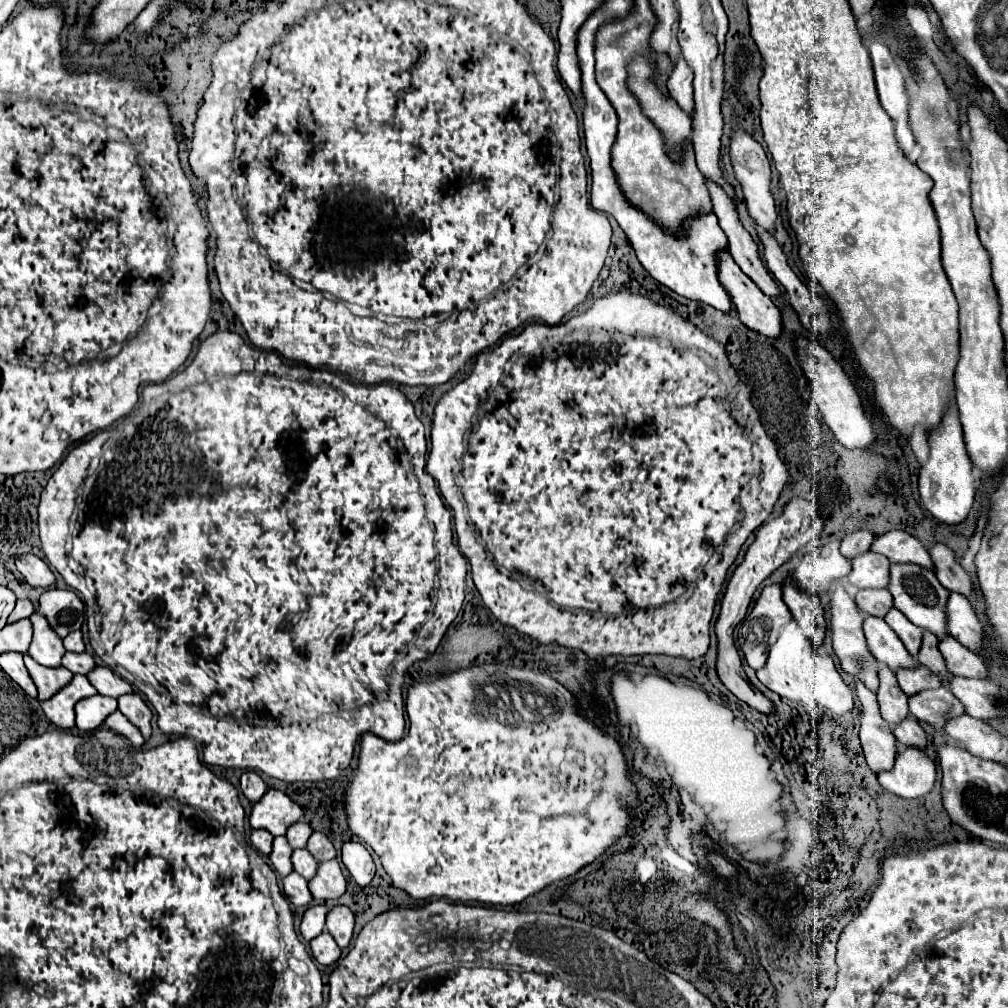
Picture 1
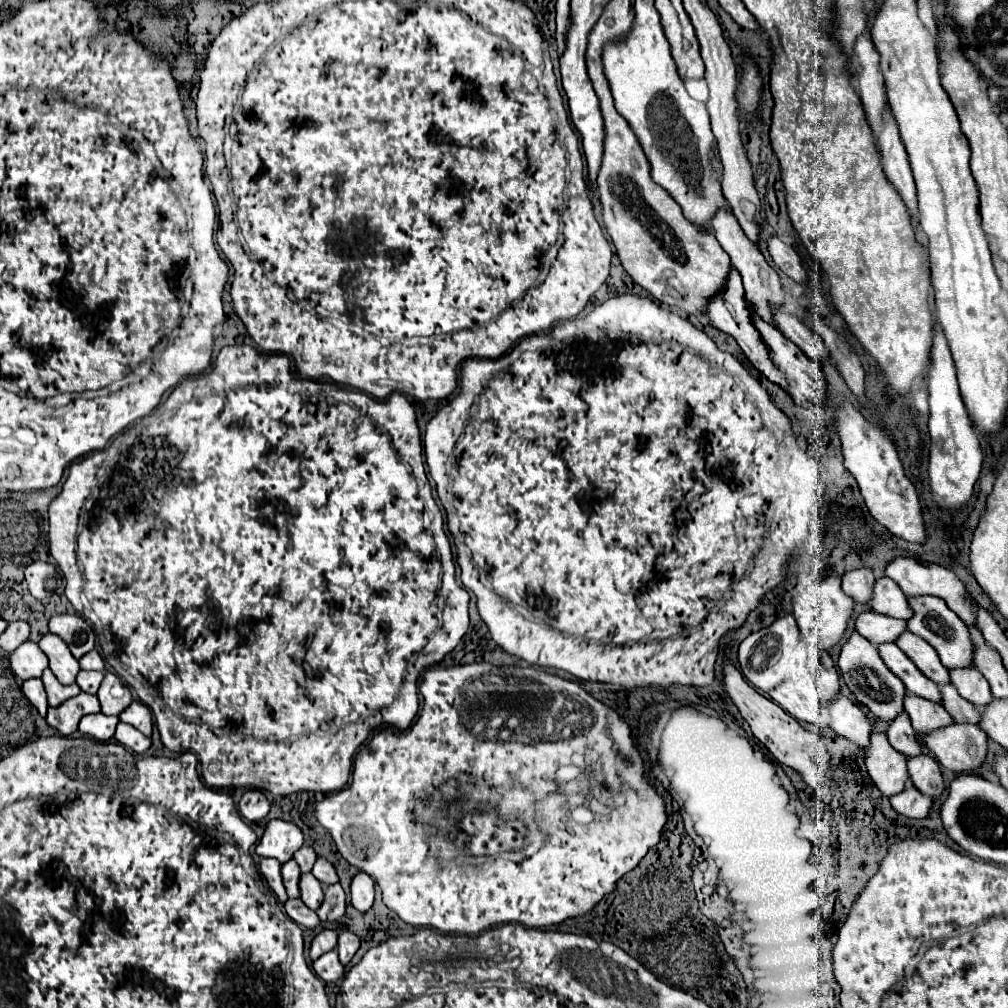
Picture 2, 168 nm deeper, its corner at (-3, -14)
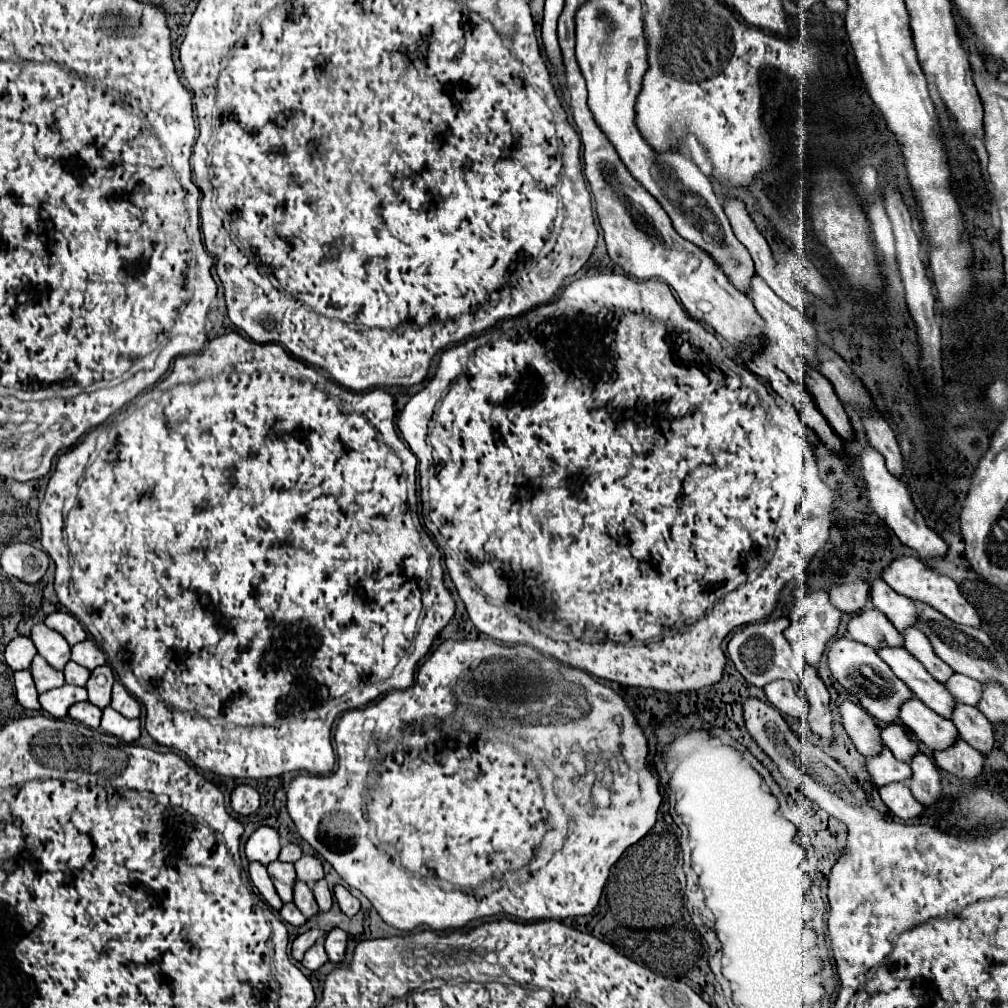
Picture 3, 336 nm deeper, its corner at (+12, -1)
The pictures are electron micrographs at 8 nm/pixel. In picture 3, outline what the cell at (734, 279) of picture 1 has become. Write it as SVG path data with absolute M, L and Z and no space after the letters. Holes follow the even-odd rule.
M806 367L806 385L810 395L814 397L820 413L828 419L828 423L832 425L832 429L844 439L844 441L852 441L854 433L848 421L848 415L844 413L844 407L840 403L840 399L836 397L832 383L818 371L814 371L812 367Z

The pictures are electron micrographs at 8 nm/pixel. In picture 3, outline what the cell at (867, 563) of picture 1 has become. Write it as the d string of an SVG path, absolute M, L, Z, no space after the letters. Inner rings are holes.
M876 577L876 581L870 581L870 601L892 621L898 631L916 623L914 601L900 593L892 593L892 589L888 589L888 583L880 577Z

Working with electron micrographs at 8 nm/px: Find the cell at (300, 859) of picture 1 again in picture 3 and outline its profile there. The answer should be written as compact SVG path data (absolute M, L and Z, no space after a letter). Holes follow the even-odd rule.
M300 879L294 885L294 903L304 913L304 917L312 917L312 915L318 913L318 905L316 905L316 901L312 897L310 887L304 885L304 881L300 881Z

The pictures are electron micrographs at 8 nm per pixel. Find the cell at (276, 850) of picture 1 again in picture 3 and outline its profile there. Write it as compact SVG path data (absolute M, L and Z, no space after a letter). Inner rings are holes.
M272 861L272 865L268 865L268 873L270 879L280 895L280 899L284 903L292 901L292 887L296 881L296 871L292 863L282 863L282 861Z

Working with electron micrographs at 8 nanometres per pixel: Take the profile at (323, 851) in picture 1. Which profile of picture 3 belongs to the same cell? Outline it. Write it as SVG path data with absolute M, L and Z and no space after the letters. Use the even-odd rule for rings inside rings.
M302 855L296 863L296 873L298 873L298 879L300 881L306 881L306 883L314 883L318 879L324 877L324 869L322 869L322 863L318 857L310 857L310 855Z

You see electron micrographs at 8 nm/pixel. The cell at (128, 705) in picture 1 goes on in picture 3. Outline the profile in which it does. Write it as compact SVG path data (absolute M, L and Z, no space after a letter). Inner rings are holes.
M118 681L114 683L114 689L112 689L112 703L110 703L110 707L116 709L118 713L122 713L124 717L130 717L130 719L136 719L140 715L140 703Z

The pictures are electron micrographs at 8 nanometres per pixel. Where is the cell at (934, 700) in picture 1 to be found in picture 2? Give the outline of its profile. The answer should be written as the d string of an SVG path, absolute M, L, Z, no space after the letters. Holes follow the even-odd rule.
M951 724L943 730L937 730L935 734L923 736L927 748L935 754L935 758L939 760L939 764L955 774L963 774L963 772L975 772L977 768L981 768L985 764L987 758L987 734L983 730L979 730L979 726L973 724Z

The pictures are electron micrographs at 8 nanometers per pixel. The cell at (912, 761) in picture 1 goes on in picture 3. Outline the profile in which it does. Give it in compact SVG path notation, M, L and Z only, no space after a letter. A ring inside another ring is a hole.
M890 783L890 785L880 787L880 797L888 805L888 809L894 811L900 819L916 817L924 809L924 805L918 803L912 797L912 793L910 793L910 789L908 789L906 783Z

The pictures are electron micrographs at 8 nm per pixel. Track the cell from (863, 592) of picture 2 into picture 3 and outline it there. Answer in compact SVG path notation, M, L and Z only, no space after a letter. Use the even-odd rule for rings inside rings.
M850 581L836 585L836 589L830 589L830 601L842 613L858 613L866 605L868 591L868 581Z

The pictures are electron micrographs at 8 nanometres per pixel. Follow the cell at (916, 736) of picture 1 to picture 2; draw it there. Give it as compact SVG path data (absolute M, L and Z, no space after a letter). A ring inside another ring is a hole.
M921 754L919 758L909 758L907 764L909 764L909 774L913 780L913 786L921 794L937 800L945 790L945 782L943 782L939 764L925 754Z

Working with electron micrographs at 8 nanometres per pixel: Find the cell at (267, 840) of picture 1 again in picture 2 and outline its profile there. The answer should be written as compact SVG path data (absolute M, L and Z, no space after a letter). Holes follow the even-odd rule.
M265 858L265 860L261 860L259 870L261 870L263 878L267 880L269 888L275 892L277 900L279 900L281 904L285 904L285 902L287 902L287 892L285 892L285 886L283 886L283 882L281 882L281 864L275 862L273 858Z

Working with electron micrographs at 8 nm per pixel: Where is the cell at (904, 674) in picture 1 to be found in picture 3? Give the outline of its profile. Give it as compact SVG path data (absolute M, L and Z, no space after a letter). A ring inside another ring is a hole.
M910 697L904 705L900 705L898 717L928 749L946 749L958 737L958 731L950 719L936 715L936 711L928 709L916 697Z

